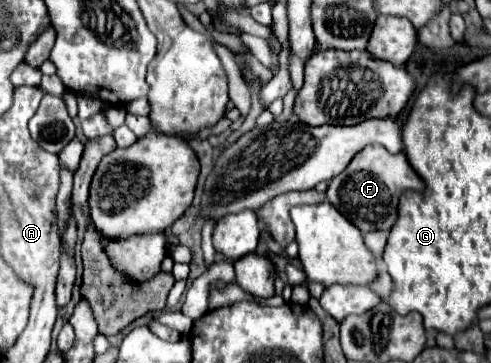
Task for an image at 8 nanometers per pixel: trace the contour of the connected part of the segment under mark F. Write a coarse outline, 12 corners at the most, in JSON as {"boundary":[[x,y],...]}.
{"boundary":[[367,146],[327,200],[361,232],[389,232],[425,182],[405,152]]}

